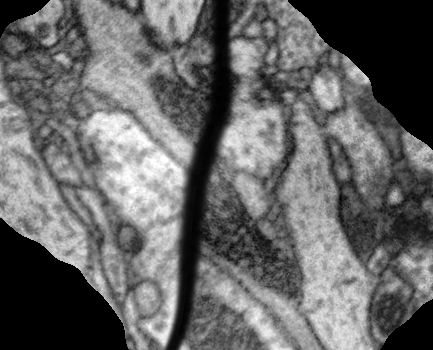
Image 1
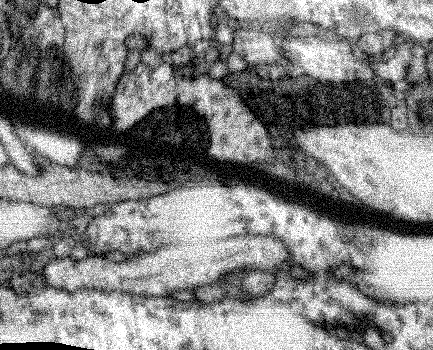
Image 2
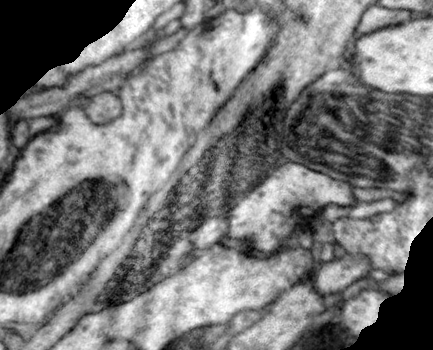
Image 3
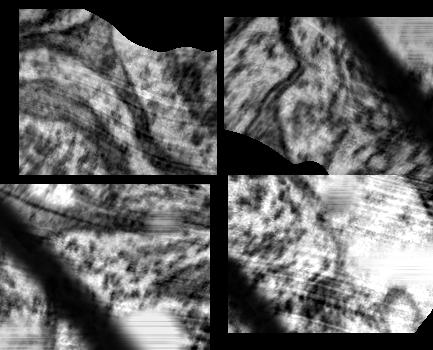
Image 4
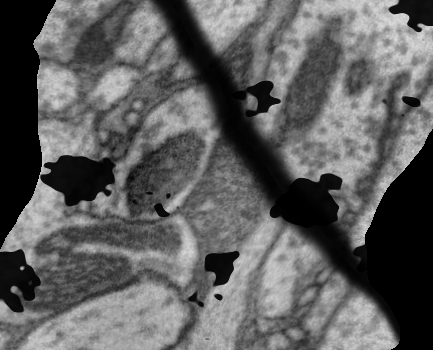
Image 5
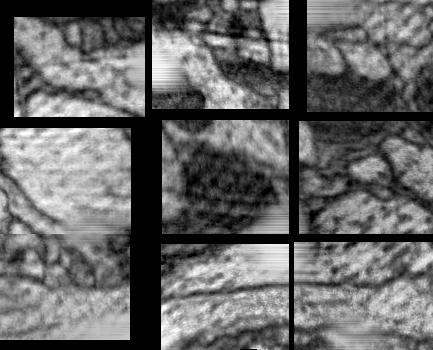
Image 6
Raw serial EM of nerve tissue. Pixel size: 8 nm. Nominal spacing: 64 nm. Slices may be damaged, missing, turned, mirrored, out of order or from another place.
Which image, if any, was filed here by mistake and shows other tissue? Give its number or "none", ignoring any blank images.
4

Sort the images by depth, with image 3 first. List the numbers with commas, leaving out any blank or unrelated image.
3, 1, 5, 2, 6

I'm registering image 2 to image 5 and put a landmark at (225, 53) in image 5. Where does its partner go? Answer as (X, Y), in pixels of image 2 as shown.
(357, 195)

